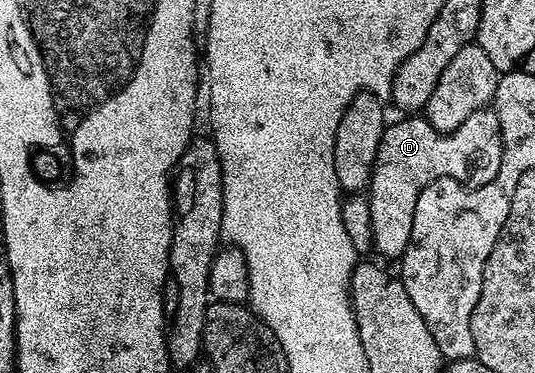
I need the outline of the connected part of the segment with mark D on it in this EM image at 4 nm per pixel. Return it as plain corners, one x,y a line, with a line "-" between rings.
491,106
470,113
470,117
466,117
466,121
462,121
458,129
446,132
431,127
427,118
424,117
400,118
404,119
398,120
397,123
389,122
384,128
370,184
372,245
375,254
385,255
392,261
399,260
410,241
410,229
414,225
414,205
418,201
418,193
422,193
426,185
439,179
457,179
459,183
469,187
481,187
494,181
502,165
502,149
504,148
498,113

